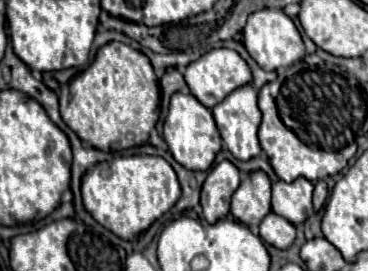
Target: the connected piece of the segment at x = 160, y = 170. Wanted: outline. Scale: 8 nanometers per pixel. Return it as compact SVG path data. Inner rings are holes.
M118 156L110 162L98 162L82 176L84 208L104 228L124 240L134 240L140 232L168 212L180 198L180 184L172 166L160 156Z

